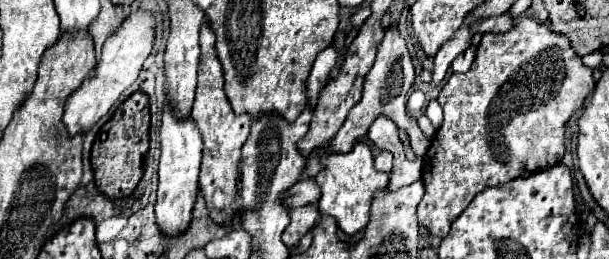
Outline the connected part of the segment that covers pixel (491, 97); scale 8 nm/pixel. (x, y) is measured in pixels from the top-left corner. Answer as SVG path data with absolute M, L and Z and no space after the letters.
M520 18L504 34L484 34L470 72L452 74L440 90L438 102L444 110L444 124L434 134L424 156L422 178L426 194L418 206L418 222L430 236L444 238L452 222L478 192L556 166L564 156L564 126L570 116L584 106L592 90L592 70L582 64L582 58L570 48L566 36L550 32L548 26L532 18Z

